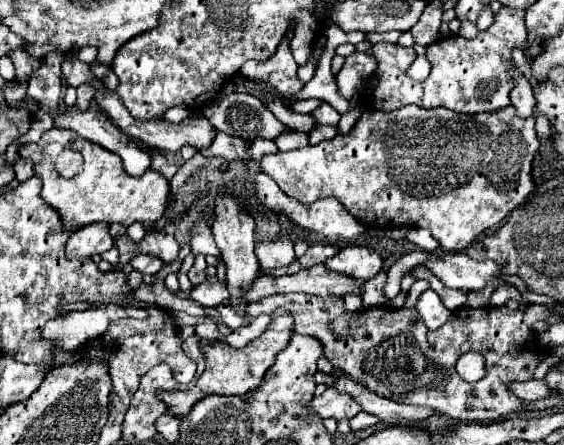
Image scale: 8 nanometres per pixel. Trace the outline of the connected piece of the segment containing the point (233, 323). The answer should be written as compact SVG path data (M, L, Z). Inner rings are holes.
M299 293L271 295L257 303L247 303L247 315L241 317L229 301L217 307L229 329L239 329L249 325L257 315L271 315L279 305L293 315L293 331L299 335L313 335L323 345L323 355L329 363L363 383L371 391L381 391L383 397L407 403L407 405L427 405L437 413L461 419L461 421L495 421L511 411L521 411L519 399L507 389L511 381L529 381L539 365L541 357L531 351L531 325L535 321L545 321L545 307L531 305L523 313L519 309L483 307L471 309L461 307L449 315L449 321L437 329L429 331L423 327L419 315L413 309L393 309L387 305L367 307L359 311L359 327L355 333L339 339L329 331L331 321L339 315L339 303L307 303L305 295ZM467 351L477 351L485 357L487 375L477 383L467 383L455 371L455 361Z

